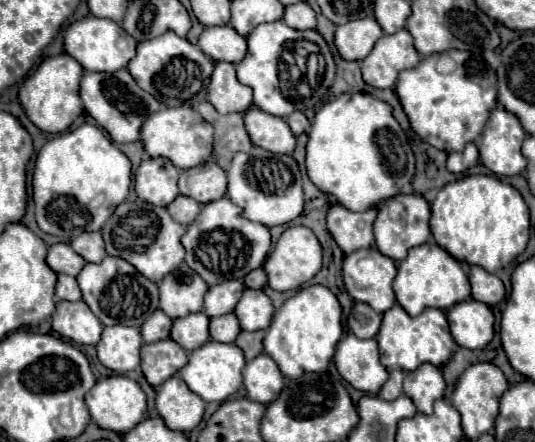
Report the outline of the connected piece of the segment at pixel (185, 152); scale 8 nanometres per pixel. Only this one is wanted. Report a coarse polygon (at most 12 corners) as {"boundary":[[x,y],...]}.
{"boundary":[[190,106],[140,128],[144,152],[188,170],[212,154],[212,126]]}

